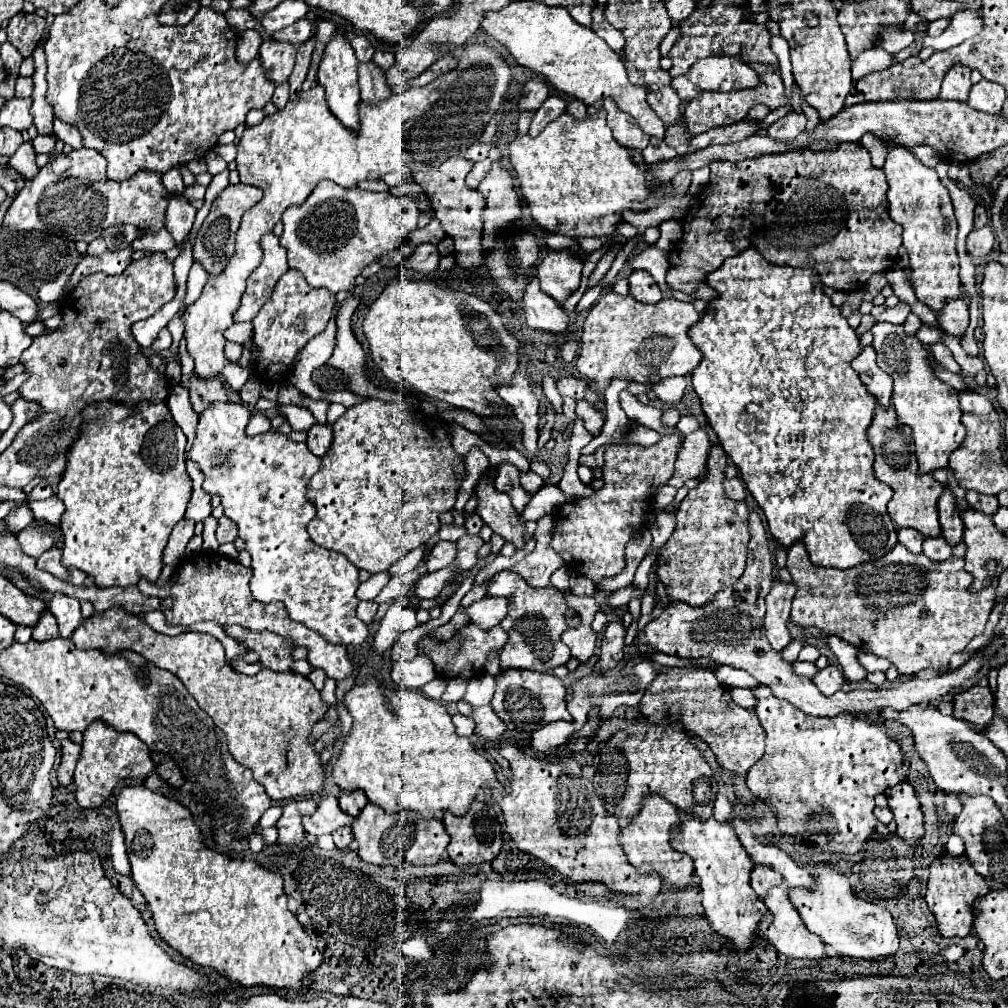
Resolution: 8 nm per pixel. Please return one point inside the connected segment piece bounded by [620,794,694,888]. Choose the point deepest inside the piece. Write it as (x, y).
(646, 840)

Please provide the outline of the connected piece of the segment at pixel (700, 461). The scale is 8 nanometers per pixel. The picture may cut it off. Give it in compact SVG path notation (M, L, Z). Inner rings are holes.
M696 430L696 432L686 436L686 442L680 448L678 458L676 458L674 474L668 480L670 486L680 488L680 486L684 486L686 480L696 478L700 474L700 470L708 458L708 452L704 452L706 446L710 446L710 440L708 440L708 434L704 430Z

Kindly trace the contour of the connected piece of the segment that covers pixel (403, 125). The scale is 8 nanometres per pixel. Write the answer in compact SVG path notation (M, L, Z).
M476 44L472 48L472 56L490 56L490 62L486 66L450 70L446 76L446 88L442 88L440 92L430 90L430 88L410 88L402 94L392 94L388 100L374 104L374 106L360 104L358 106L358 112L360 112L358 136L352 130L344 128L338 122L338 118L330 112L326 98L324 98L324 88L320 84L316 84L308 92L304 92L298 102L288 102L282 110L266 116L260 124L244 130L244 136L238 142L238 156L236 156L240 182L262 188L264 198L242 216L242 224L236 234L236 252L228 260L224 274L210 276L200 300L184 310L184 322L186 322L184 336L188 340L188 354L196 362L198 378L204 378L204 380L216 378L222 372L222 368L228 364L228 360L224 356L224 342L226 342L224 330L232 324L232 314L240 306L240 296L246 288L246 278L260 264L262 234L272 232L274 224L282 218L282 214L288 206L302 204L320 180L332 180L338 186L352 188L360 180L380 180L384 174L398 170L400 162L404 162L404 166L410 172L418 172L424 166L438 166L446 158L450 158L454 154L462 154L462 150L466 150L466 146L470 146L470 142L476 142L482 136L490 118L496 114L504 92L508 90L510 68L486 44Z

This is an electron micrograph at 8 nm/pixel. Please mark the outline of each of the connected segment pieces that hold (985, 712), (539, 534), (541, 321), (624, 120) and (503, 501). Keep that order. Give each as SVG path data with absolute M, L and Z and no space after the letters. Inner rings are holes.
M982 678L980 684L962 692L954 700L954 718L976 724L978 728L990 726L994 718L994 696L988 686L988 678Z
M552 516L538 520L538 528L534 532L536 536L536 548L530 552L530 556L524 556L520 562L516 562L510 570L520 574L530 586L534 588L546 588L550 586L550 576L564 566L562 558L550 550L550 534L552 534Z
M530 278L530 284L526 288L522 308L526 314L526 324L532 330L540 332L550 332L554 336L562 336L568 332L568 314L562 310L554 298L546 296L538 288L538 278Z
M604 100L604 102L598 102L594 106L588 106L588 116L594 116L600 108L606 110L606 122L608 122L608 126L612 130L612 136L624 148L628 148L632 152L642 152L648 146L650 136L640 130L640 126L634 122L634 118L630 118L630 114L620 112L614 106L612 100Z
M482 478L476 486L478 494L478 516L504 538L504 542L510 542L516 546L516 550L522 550L526 544L526 530L524 522L520 520L520 514L512 508L510 498L498 490L494 490L494 482Z

